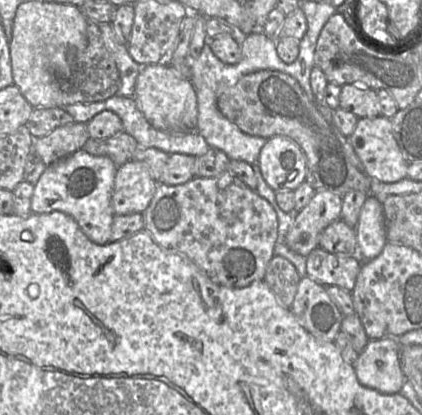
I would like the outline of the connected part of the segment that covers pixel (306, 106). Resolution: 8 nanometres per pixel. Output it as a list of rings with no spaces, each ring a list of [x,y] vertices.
[[[260,70],[242,76],[217,99],[222,115],[242,132],[269,139],[286,136],[294,140],[306,156],[305,181],[315,191],[330,191],[340,197],[352,190],[369,193],[372,178],[352,165],[327,123],[327,118],[311,102],[298,81],[284,72]]]

